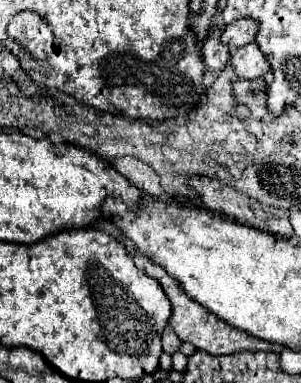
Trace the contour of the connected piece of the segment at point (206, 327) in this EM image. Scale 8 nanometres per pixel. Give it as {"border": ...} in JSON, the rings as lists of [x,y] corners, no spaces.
{"border":[[[147,262],[147,264],[145,264],[145,272],[147,272],[151,278],[155,278],[155,280],[163,286],[165,294],[169,296],[169,300],[171,300],[171,304],[173,304],[173,316],[171,316],[169,324],[171,324],[171,328],[175,330],[175,334],[179,336],[181,342],[191,342],[197,350],[209,352],[209,354],[213,354],[213,356],[227,356],[227,354],[241,352],[241,350],[265,350],[265,352],[281,354],[281,350],[285,348],[285,346],[281,346],[281,344],[265,342],[265,340],[255,338],[255,336],[251,336],[251,334],[247,334],[247,332],[243,332],[243,330],[239,330],[239,328],[233,328],[231,324],[223,322],[221,318],[217,318],[215,314],[211,314],[205,306],[201,306],[201,304],[197,304],[195,300],[191,300],[191,298],[185,294],[185,290],[179,286],[179,282],[175,282],[175,278],[171,278],[159,264]]]}

